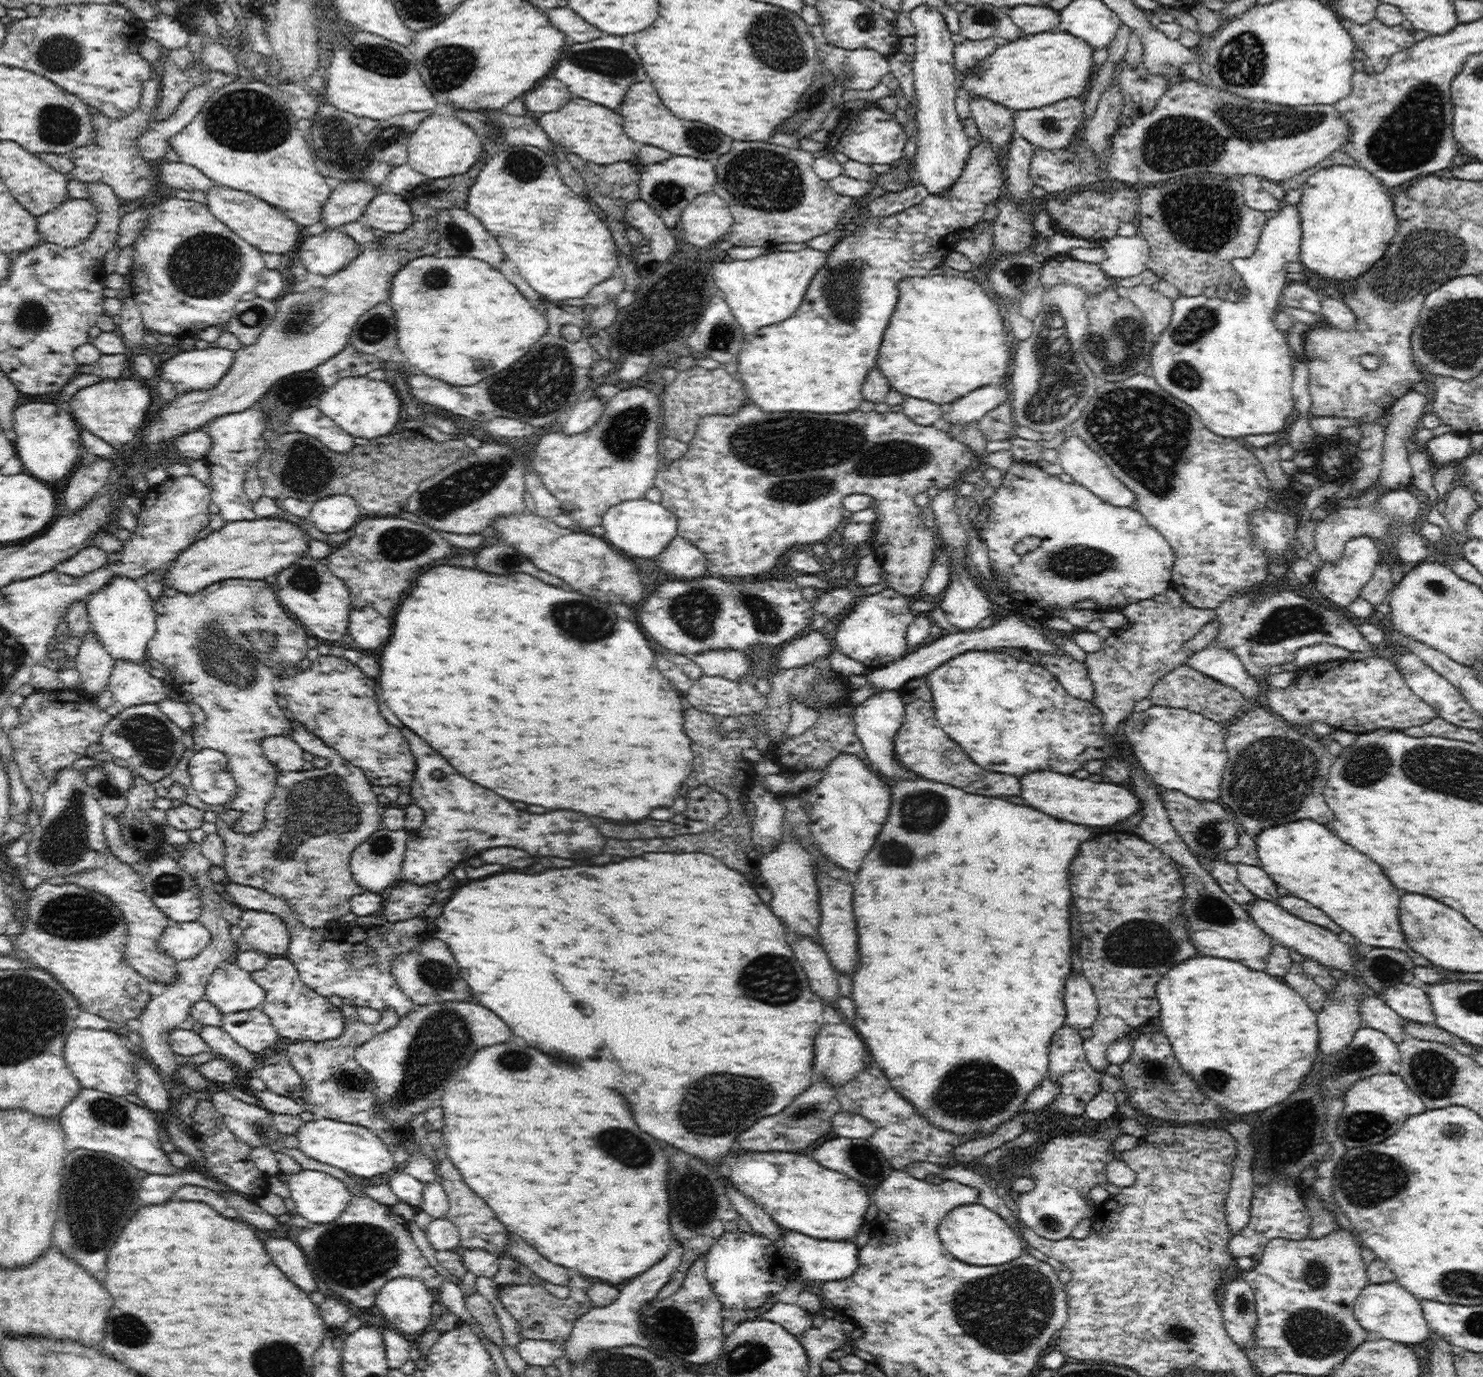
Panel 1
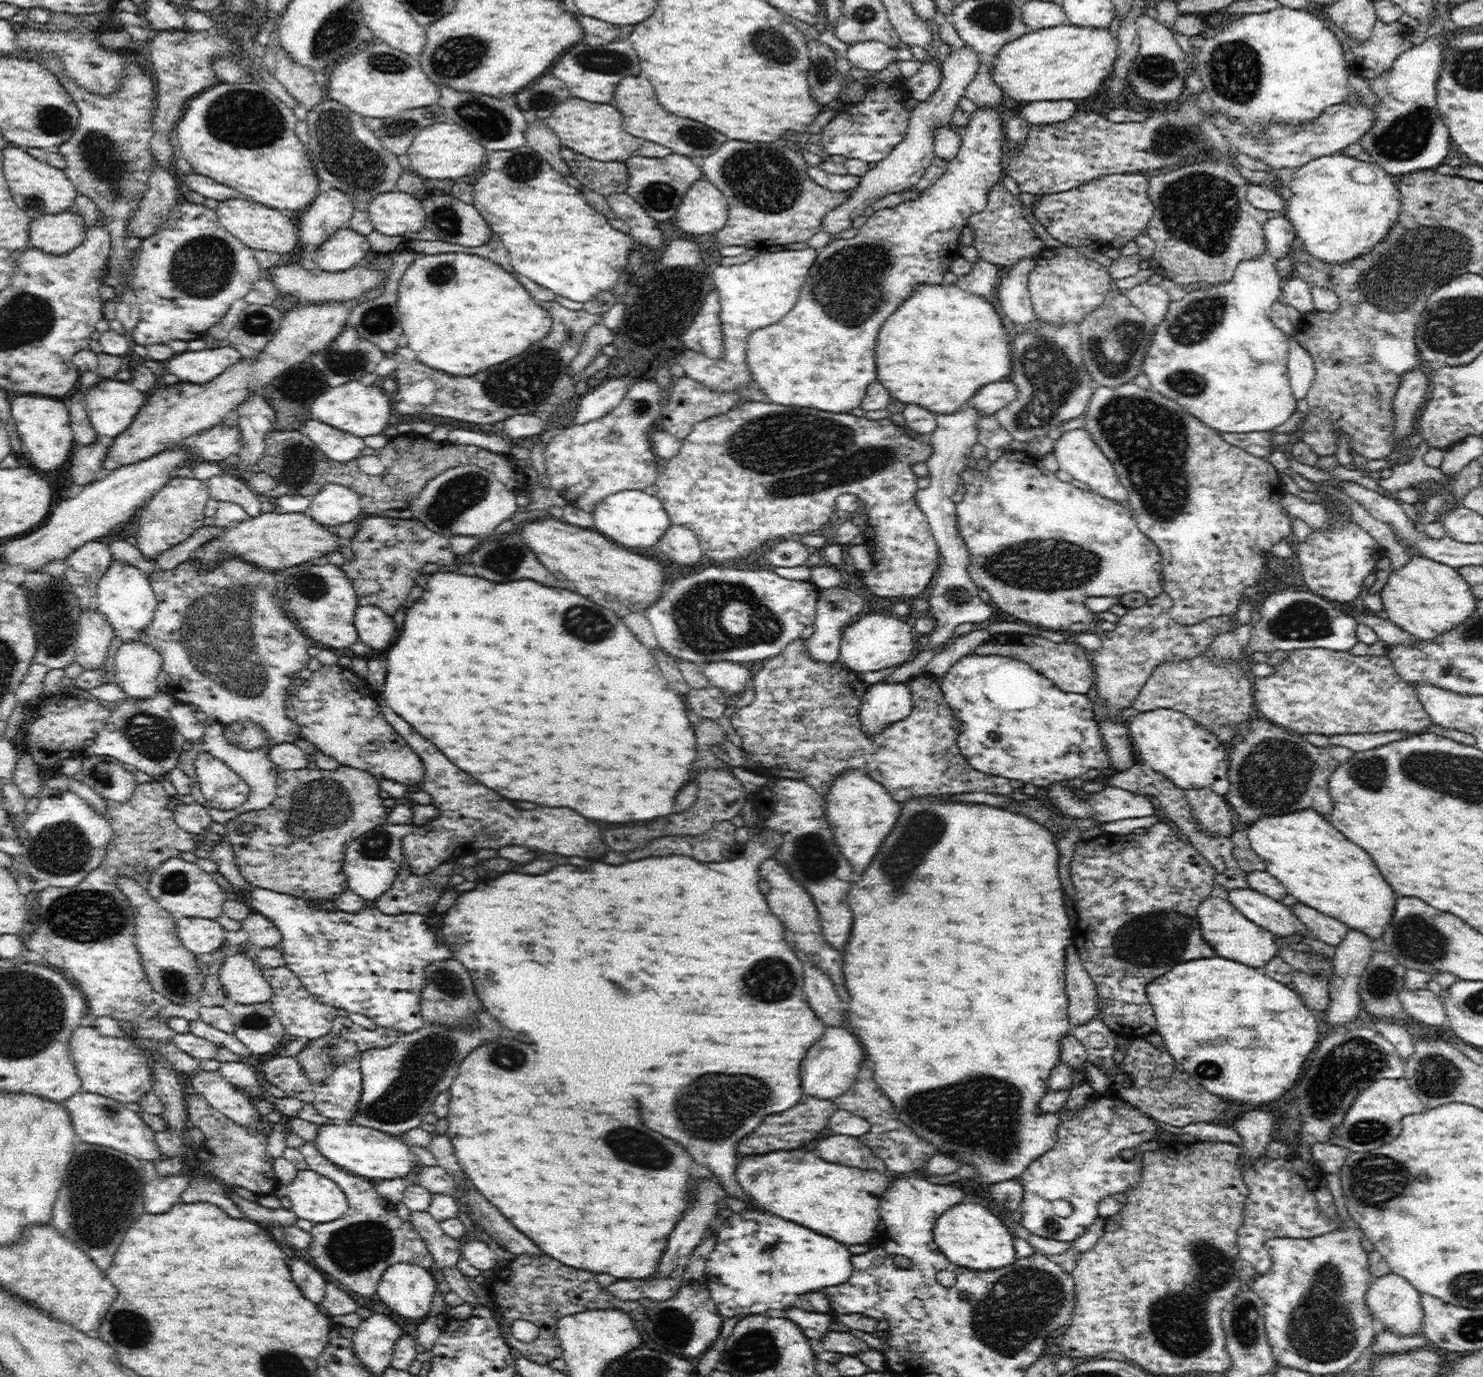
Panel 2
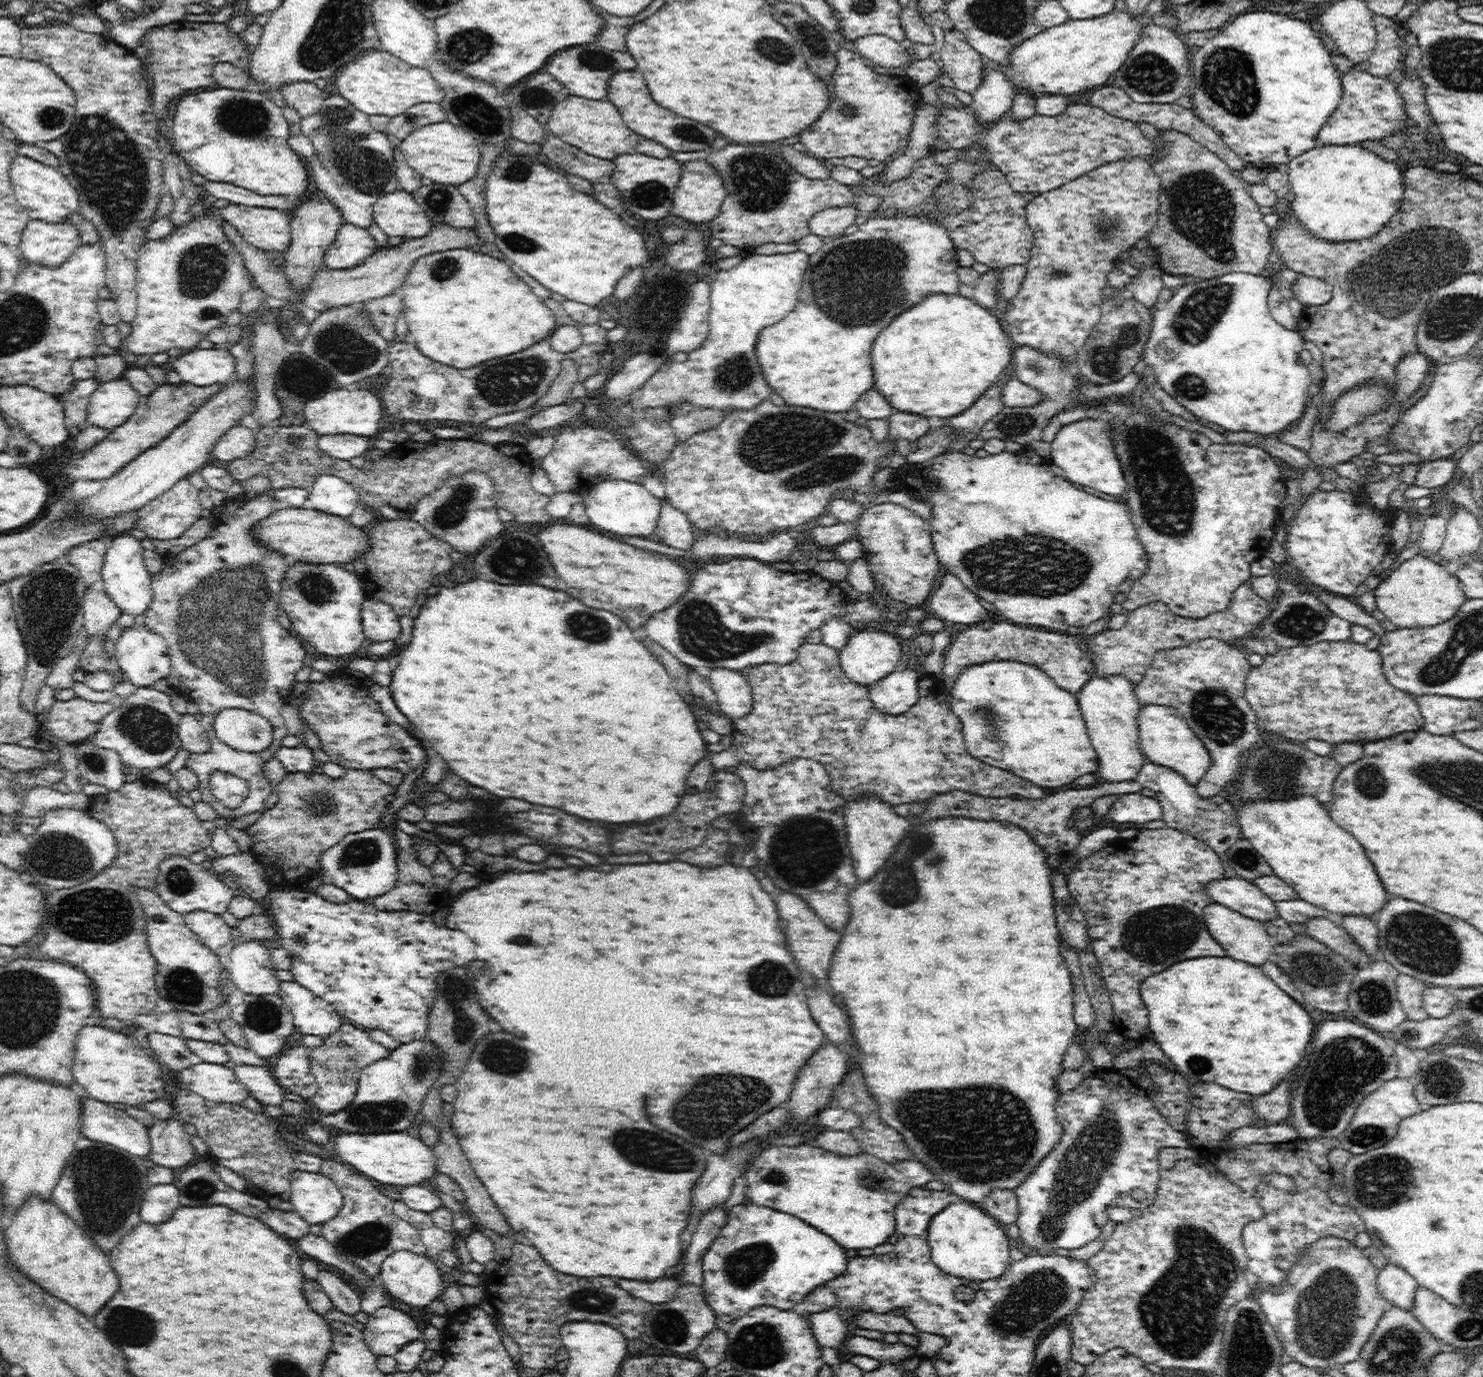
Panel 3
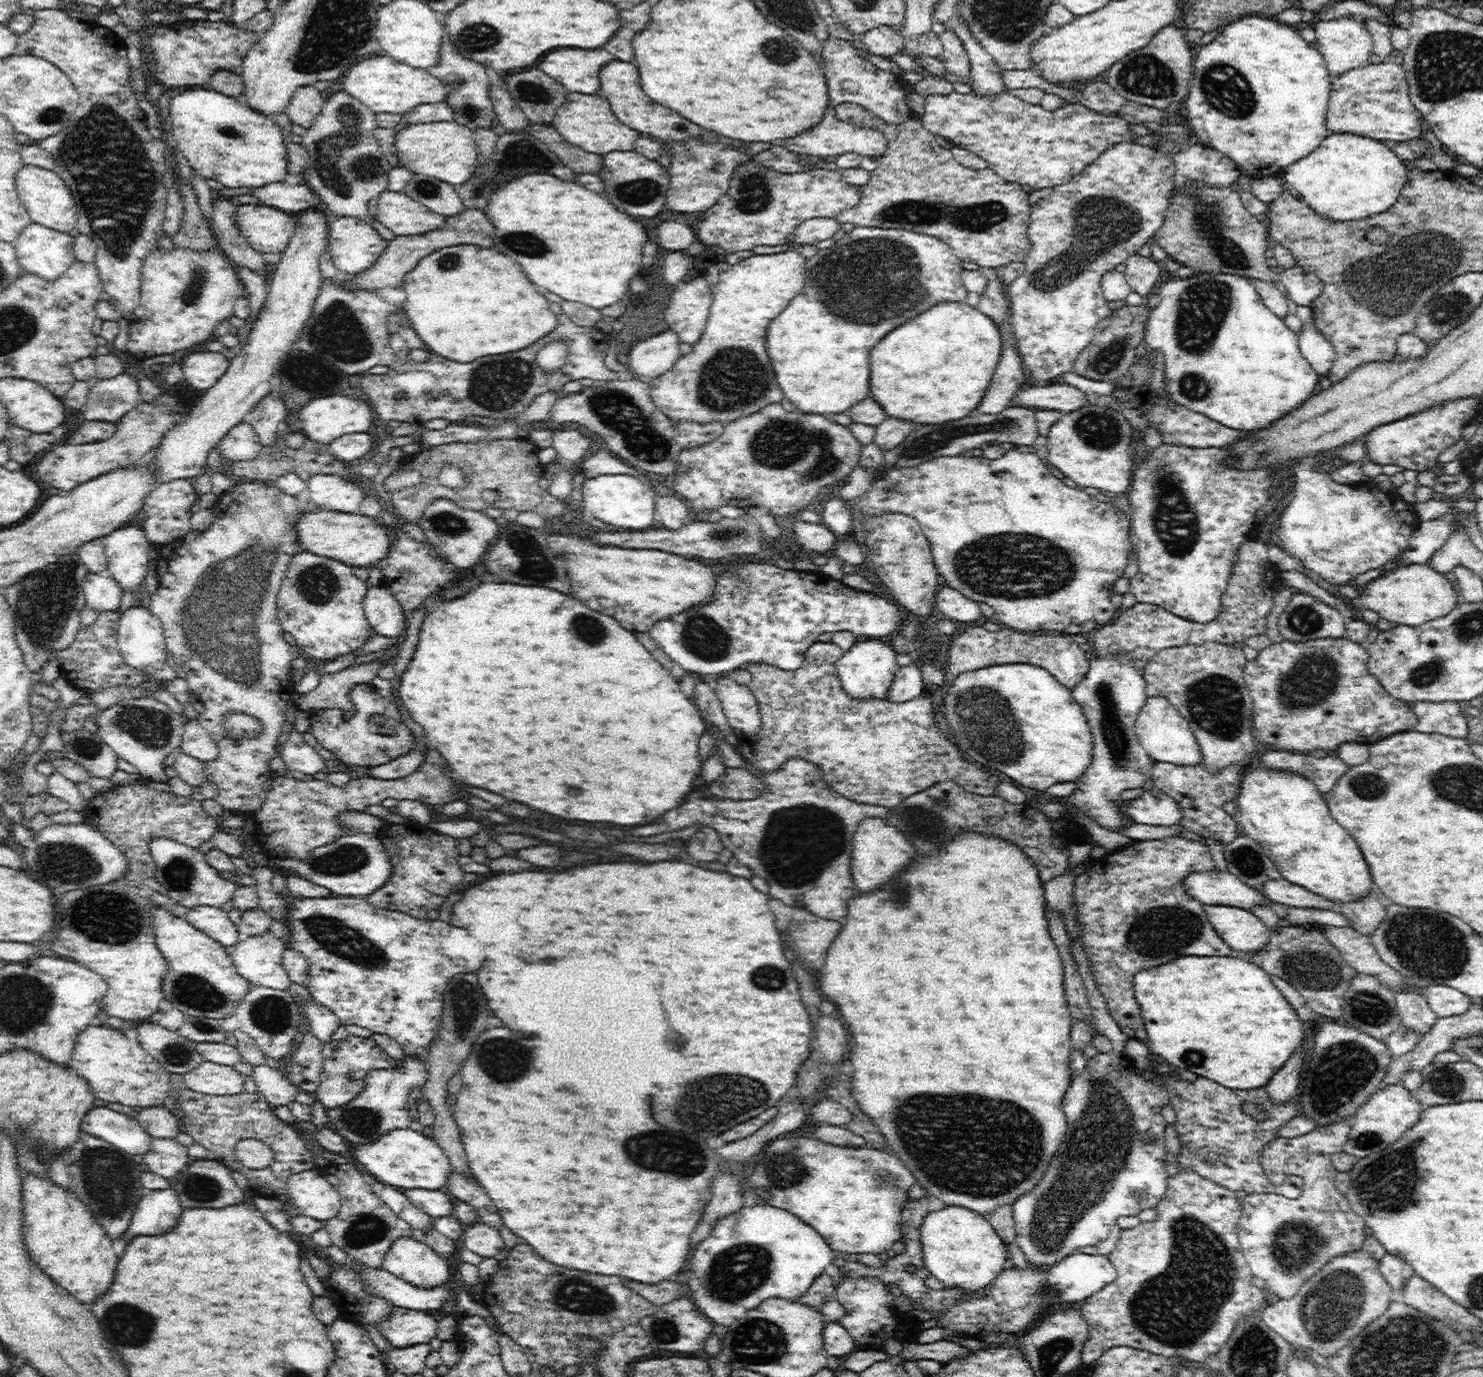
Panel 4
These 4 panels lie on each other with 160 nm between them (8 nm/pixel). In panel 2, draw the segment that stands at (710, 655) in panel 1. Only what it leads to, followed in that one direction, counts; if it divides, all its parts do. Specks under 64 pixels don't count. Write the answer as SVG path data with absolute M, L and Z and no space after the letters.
M722 659L703 665L709 684L724 691L724 694L731 699L740 697L746 688L746 682L752 678L744 663Z

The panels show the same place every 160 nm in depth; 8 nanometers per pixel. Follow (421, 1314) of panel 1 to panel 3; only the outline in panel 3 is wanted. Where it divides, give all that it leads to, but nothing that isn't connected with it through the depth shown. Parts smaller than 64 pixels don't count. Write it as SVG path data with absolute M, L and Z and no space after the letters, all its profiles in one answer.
M398 1250L388 1256L382 1264L379 1278L387 1292L396 1300L418 1307L428 1306L442 1293L442 1274L428 1256L420 1256L411 1250Z

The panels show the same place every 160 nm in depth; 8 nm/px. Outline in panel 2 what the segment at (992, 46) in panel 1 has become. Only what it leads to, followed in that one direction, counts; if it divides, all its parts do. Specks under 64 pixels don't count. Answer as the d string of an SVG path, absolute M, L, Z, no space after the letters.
M964 45L959 49L950 51L941 64L942 80L940 80L940 86L932 92L932 96L926 102L918 102L910 111L908 130L904 140L897 144L886 158L877 162L874 168L869 169L864 176L861 176L859 185L853 190L844 204L836 206L834 210L830 210L826 214L826 217L822 220L823 231L834 236L852 228L852 221L864 214L863 211L866 207L871 206L884 195L908 190L923 177L926 168L930 167L935 157L933 132L938 127L950 124L951 116L957 108L958 101L964 96L966 86L974 80L974 74L980 66L980 58L974 49Z

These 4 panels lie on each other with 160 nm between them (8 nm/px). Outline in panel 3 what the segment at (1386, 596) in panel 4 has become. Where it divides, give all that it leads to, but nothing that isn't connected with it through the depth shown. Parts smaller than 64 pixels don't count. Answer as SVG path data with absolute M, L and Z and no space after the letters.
M1418 554L1406 562L1395 564L1391 570L1374 590L1374 599L1377 609L1398 629L1436 626L1446 622L1458 613L1467 599L1458 577L1448 573L1444 565L1424 555Z

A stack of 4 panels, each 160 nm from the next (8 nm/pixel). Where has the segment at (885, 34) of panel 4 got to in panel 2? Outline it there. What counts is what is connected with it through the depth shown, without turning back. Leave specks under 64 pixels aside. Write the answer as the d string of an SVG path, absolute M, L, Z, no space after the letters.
M878 41L852 44L848 47L846 58L852 66L862 70L884 70L897 59L896 49Z

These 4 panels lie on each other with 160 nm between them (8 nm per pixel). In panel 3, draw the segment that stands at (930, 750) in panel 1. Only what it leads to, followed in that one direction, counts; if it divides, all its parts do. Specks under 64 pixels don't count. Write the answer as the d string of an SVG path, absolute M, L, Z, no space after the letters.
M804 641L800 648L797 650L797 657L795 661L791 663L780 665L776 663L764 663L763 665L756 665L743 670L744 677L751 686L751 693L753 696L752 710L749 710L750 714L740 718L733 722L734 730L732 732L733 741L728 748L723 751L713 753L710 756L711 763L714 765L716 771L731 770L734 766L738 766L738 762L745 762L752 768L758 770L772 770L776 766L782 766L784 762L792 760L792 758L809 758L815 760L824 766L830 776L830 783L832 783L833 791L840 795L846 802L850 802L852 799L860 797L862 792L874 792L878 794L884 802L890 802L891 806L898 806L898 804L904 804L904 802L926 802L936 794L946 794L946 792L952 792L952 790L963 790L964 792L970 792L972 794L978 794L980 796L986 796L988 798L1004 798L1006 796L1013 797L1019 795L1020 797L1026 797L1029 799L1041 799L1052 794L1052 790L1046 790L1046 788L1040 788L1024 778L1018 778L1014 776L1012 772L1004 772L1004 770L998 770L998 768L992 768L992 766L984 766L984 762L972 758L971 754L968 754L966 746L964 746L964 735L962 730L962 722L958 716L952 711L950 707L951 696L946 692L946 687L942 683L937 675L922 675L919 680L919 698L918 702L911 706L908 713L900 715L884 714L876 710L876 707L871 703L869 697L869 688L866 685L858 684L850 681L846 677L846 673L840 666L839 650L830 648L824 643L811 644Z

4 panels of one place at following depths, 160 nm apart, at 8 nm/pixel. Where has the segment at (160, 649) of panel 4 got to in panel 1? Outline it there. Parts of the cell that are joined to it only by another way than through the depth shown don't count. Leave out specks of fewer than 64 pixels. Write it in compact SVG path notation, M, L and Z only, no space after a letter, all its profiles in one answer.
M145 659L142 662L115 660L109 678L109 690L114 700L128 708L138 704L159 703L170 697L173 689L166 687L162 679L150 673L153 665L152 660Z

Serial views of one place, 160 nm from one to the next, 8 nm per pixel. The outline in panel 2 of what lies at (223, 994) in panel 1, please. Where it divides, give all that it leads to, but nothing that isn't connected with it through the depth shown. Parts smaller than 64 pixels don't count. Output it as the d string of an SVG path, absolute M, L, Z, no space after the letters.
M234 948L227 953L224 963L220 966L218 978L226 999L235 1003L256 1004L256 1002L269 1002L272 998L272 985L264 978L262 968L254 959L246 957L244 948Z

